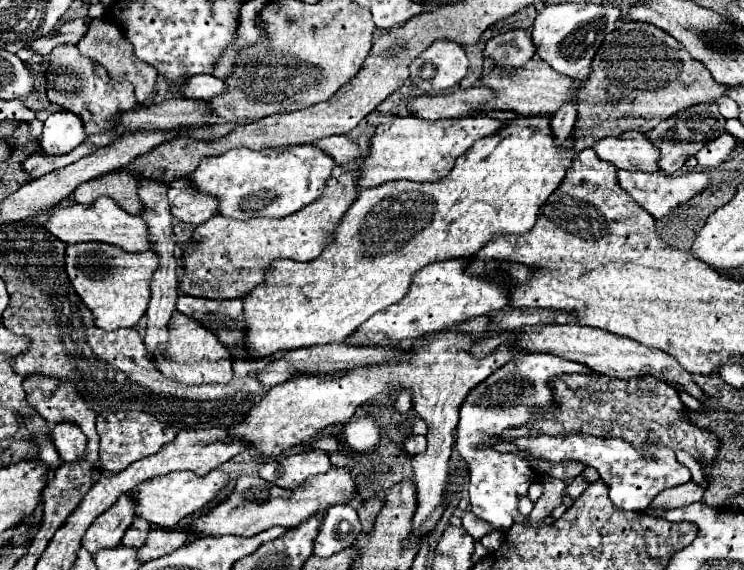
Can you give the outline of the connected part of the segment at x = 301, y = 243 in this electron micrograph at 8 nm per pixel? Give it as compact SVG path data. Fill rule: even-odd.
M336 164L326 181L324 193L312 205L300 209L300 213L292 213L280 221L266 217L254 217L248 221L226 219L220 215L210 217L210 221L194 229L192 243L184 249L184 273L178 279L178 289L186 295L204 299L240 299L244 293L260 285L272 261L280 257L304 263L312 261L322 253L322 247L330 243L330 235L358 197L358 191L356 173L345 171Z

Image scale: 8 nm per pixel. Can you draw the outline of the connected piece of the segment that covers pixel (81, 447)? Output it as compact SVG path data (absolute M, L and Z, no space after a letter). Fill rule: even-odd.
M56 423L52 427L52 441L60 453L62 461L76 461L84 457L86 451L86 435L72 423Z

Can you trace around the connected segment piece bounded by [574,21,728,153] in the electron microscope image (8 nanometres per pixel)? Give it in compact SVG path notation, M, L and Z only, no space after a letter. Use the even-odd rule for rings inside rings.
M620 21L618 29L612 31L604 45L598 49L594 61L592 61L592 77L584 81L582 89L578 91L580 103L578 103L578 119L576 119L576 139L574 139L574 153L580 153L584 149L590 149L596 141L620 135L624 131L640 131L646 133L648 129L656 127L660 121L672 117L672 113L692 107L696 103L712 103L716 97L726 95L728 87L722 87L714 81L714 77L708 73L708 69L692 59L688 51L666 31L662 31L656 25L650 23L634 23L634 21Z

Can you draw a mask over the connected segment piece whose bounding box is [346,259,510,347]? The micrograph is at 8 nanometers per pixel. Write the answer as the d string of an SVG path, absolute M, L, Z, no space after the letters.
M452 259L420 269L412 277L412 285L404 299L384 309L384 313L376 313L376 317L370 317L364 325L360 325L360 329L356 329L356 333L352 333L352 337L348 337L346 343L356 347L372 347L382 341L400 343L404 339L416 339L434 331L448 329L454 323L466 321L470 317L504 309L510 301L506 289L492 281L470 277L466 273L466 265L466 259Z

